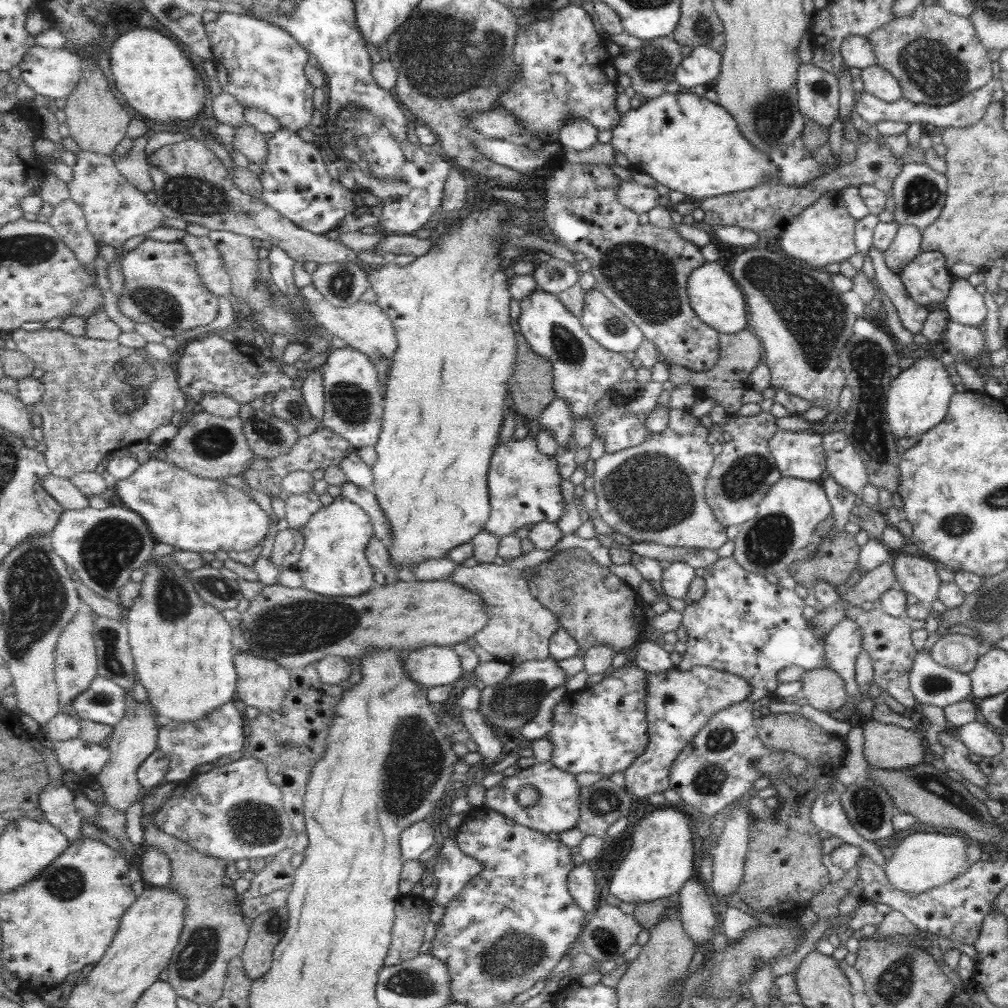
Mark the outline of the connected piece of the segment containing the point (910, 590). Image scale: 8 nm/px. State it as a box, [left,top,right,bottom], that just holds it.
[891,552,940,606]

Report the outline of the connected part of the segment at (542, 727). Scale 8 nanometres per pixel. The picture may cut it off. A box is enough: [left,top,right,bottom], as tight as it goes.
[521,686,568,741]

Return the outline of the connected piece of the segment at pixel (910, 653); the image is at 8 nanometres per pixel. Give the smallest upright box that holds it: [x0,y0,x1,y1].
[844,604,916,710]

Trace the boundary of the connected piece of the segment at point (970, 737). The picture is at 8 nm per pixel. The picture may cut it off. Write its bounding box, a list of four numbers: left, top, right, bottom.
[958,718,1002,756]

